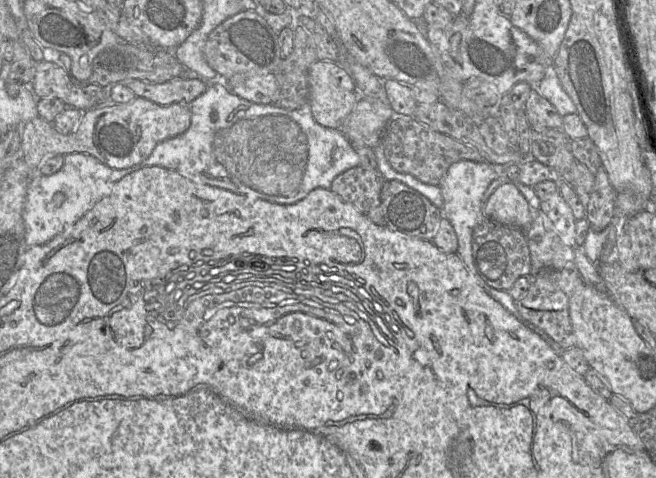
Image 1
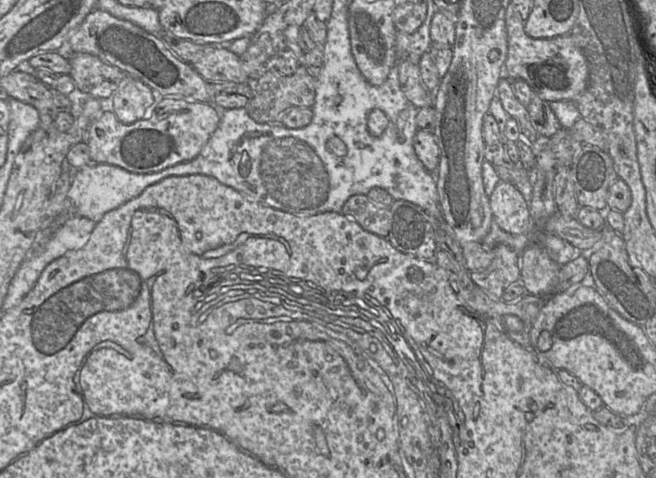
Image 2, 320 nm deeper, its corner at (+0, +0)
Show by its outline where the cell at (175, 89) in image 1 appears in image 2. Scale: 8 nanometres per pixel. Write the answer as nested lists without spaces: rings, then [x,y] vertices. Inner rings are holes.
[[[70,53],[69,75],[82,92],[97,99],[108,98],[125,81],[128,75],[119,68],[103,62],[89,53]]]

